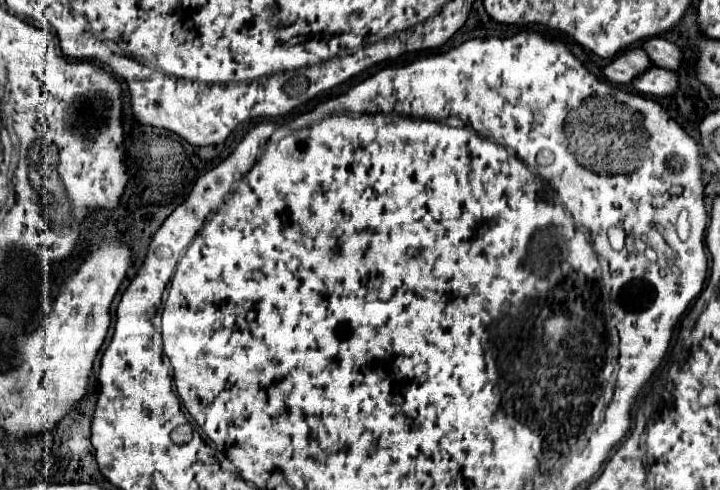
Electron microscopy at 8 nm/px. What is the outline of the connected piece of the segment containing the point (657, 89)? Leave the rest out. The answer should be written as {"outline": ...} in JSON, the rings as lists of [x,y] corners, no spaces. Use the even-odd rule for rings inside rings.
{"outline":[[[652,67],[644,75],[636,77],[632,81],[632,87],[642,95],[674,95],[678,91],[678,73],[662,67]]]}

